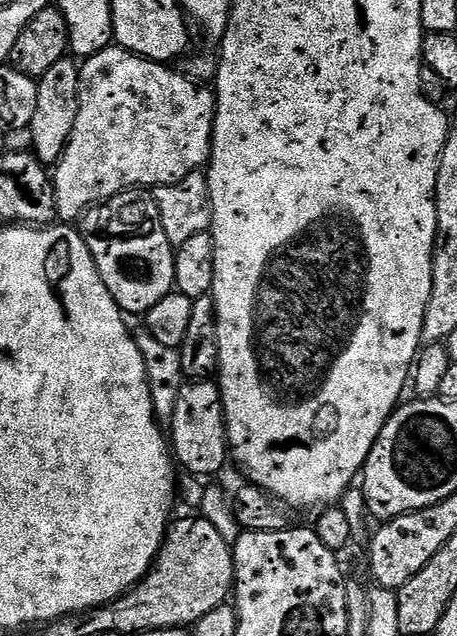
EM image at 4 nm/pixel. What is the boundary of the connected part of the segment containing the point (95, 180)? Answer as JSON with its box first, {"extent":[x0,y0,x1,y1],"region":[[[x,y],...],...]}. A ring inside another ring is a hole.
{"extent":[51,46,217,221],"region":[[[120,46],[104,48],[80,65],[77,77],[79,114],[67,146],[51,172],[58,221],[80,221],[90,208],[121,192],[174,184],[208,165],[209,152],[213,149],[217,97],[210,89],[209,92],[205,89],[208,87],[171,69],[169,64],[156,64]]]}

